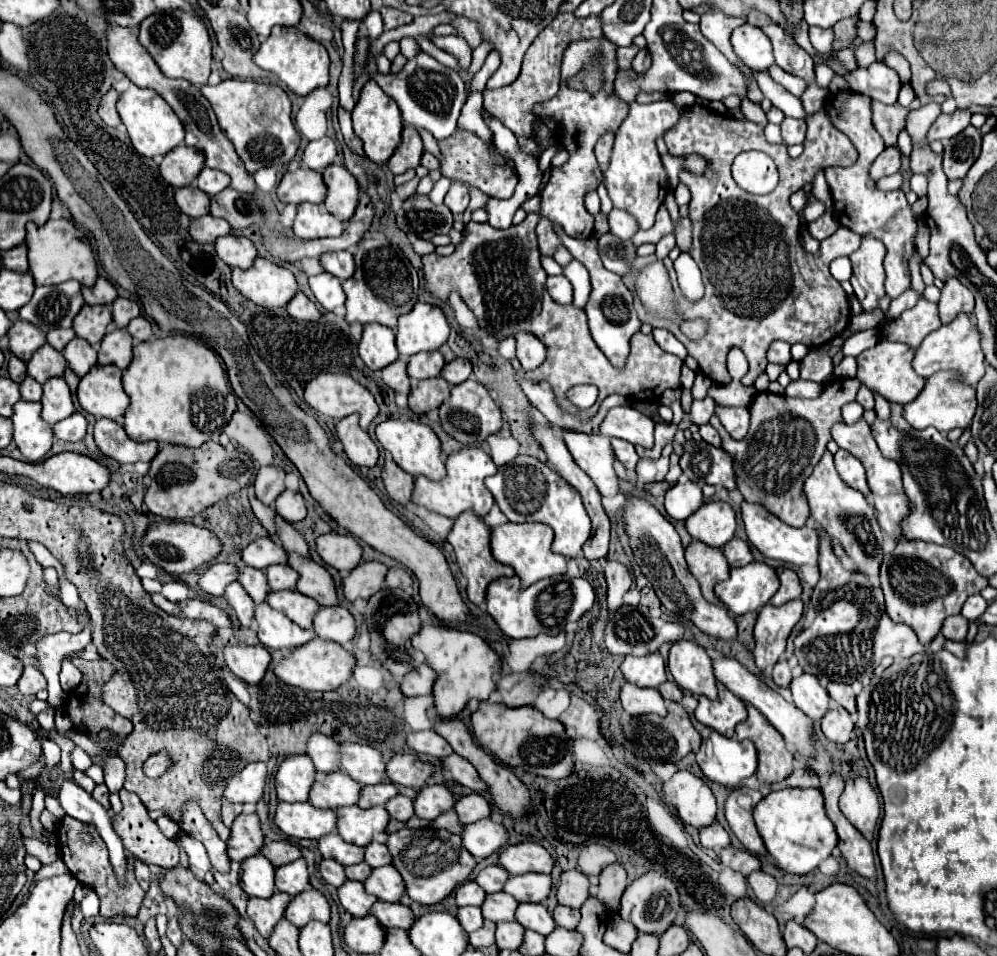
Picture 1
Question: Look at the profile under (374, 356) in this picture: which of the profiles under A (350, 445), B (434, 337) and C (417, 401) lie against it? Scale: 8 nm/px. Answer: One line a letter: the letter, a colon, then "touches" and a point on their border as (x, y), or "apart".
A: apart
B: touches (395, 343)
C: apart

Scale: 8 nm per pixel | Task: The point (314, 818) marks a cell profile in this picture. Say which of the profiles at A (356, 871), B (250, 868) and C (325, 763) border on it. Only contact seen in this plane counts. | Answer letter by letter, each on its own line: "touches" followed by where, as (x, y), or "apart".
A: apart
B: apart
C: apart

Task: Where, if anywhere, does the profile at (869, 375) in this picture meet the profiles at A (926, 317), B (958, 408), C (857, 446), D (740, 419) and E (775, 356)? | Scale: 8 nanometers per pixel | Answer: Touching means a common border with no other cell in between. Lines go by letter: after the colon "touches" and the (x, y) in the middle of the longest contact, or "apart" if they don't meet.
A: touches (898, 342)
B: touches (917, 394)
C: apart
D: apart
E: apart

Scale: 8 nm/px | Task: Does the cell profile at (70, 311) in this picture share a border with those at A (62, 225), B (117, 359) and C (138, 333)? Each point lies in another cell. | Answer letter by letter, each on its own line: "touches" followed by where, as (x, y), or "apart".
A: touches (61, 282)
B: apart
C: apart

